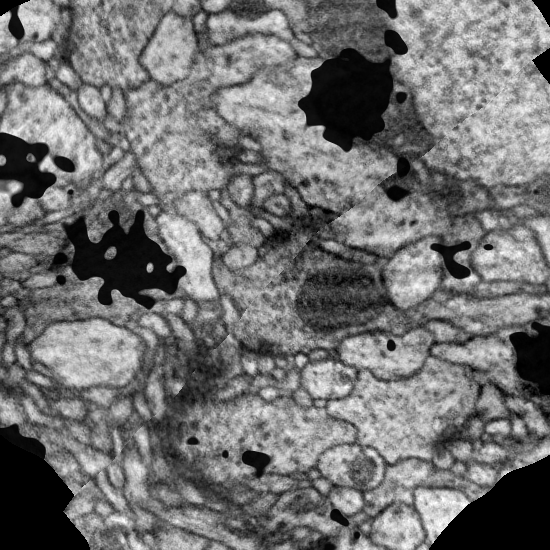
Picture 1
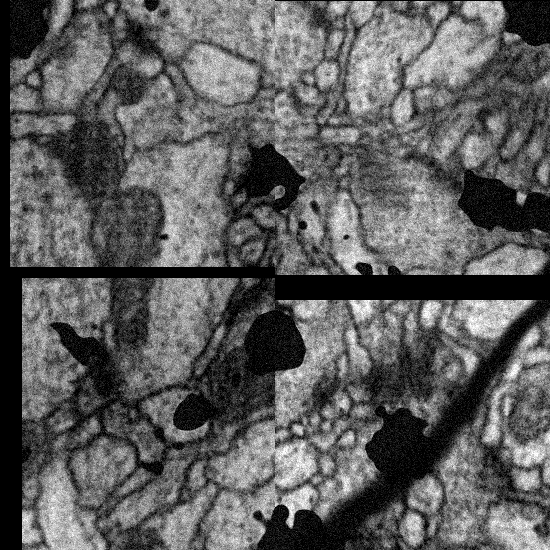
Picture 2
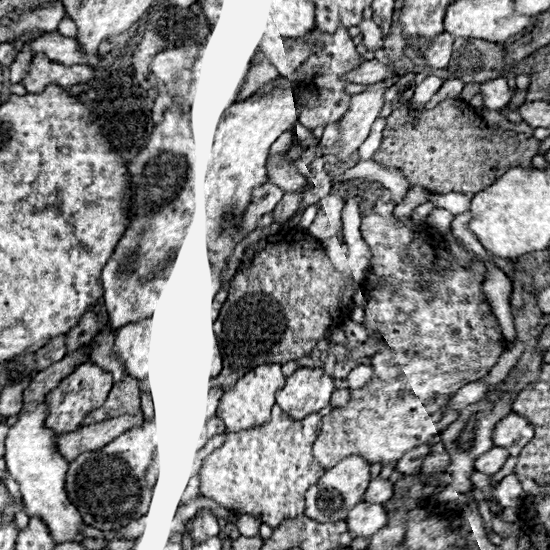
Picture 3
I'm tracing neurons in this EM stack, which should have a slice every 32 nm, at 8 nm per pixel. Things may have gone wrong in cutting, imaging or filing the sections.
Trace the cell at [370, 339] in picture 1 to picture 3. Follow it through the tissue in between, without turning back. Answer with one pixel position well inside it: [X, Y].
[251, 401]

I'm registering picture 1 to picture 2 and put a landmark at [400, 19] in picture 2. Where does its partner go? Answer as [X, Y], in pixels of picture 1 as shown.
[6, 121]

